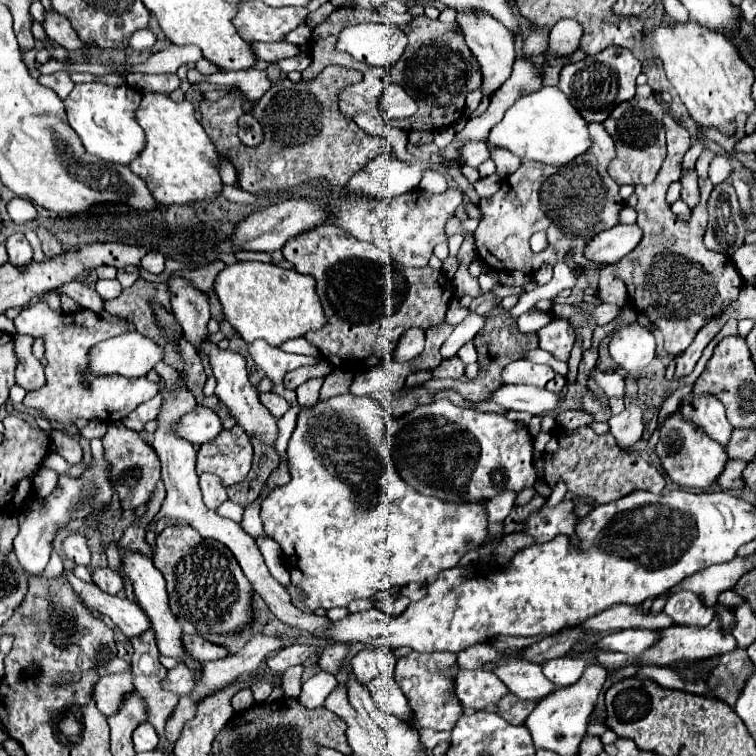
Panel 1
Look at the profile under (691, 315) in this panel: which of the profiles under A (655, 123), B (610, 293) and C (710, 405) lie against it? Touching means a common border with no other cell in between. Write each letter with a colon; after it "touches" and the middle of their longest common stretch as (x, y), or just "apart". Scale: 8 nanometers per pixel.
A: touches (656, 175)
B: touches (624, 283)
C: apart

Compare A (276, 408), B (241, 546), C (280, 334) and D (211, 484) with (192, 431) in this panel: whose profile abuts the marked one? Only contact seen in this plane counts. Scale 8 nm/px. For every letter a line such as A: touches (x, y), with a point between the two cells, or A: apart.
A: apart
B: touches (175, 424)
C: apart
D: apart

